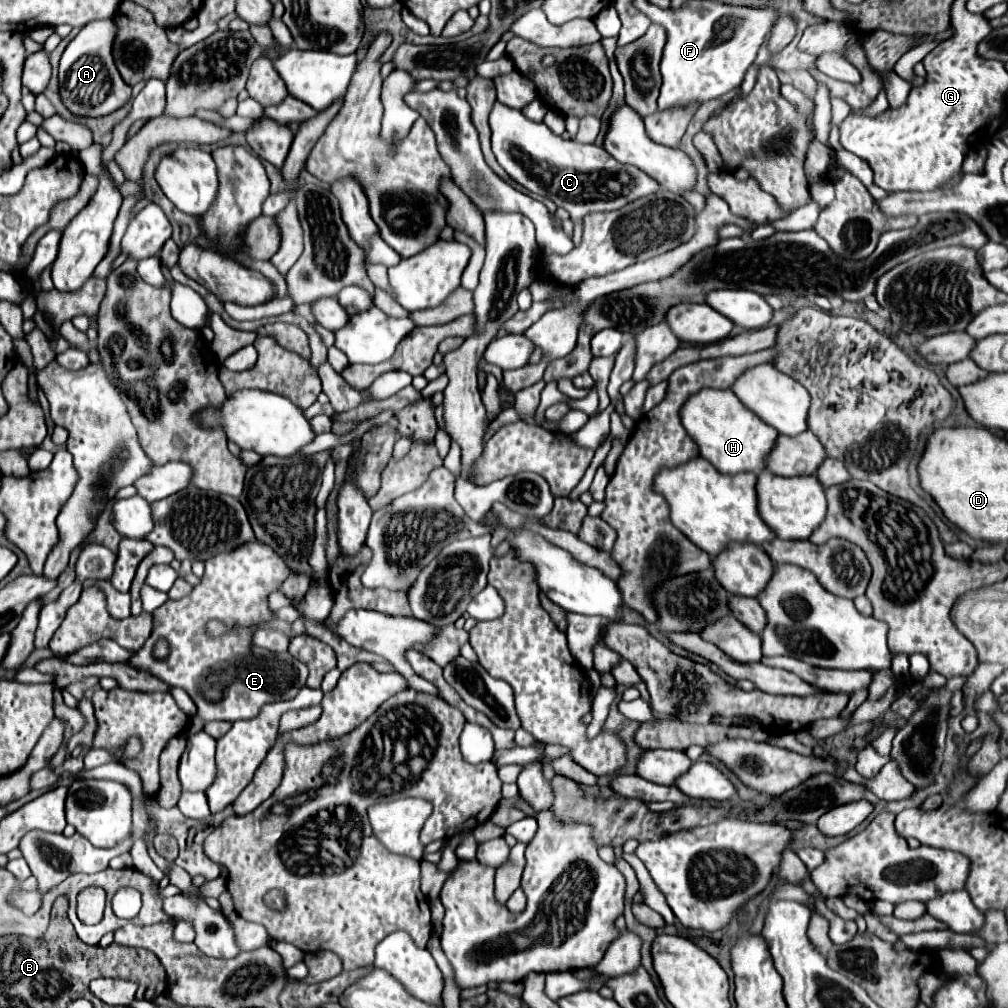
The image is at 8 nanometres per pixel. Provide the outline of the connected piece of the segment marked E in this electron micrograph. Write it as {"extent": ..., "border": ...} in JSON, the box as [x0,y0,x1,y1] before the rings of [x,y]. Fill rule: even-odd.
{"extent":[126,539,308,735],"border":[[[254,539],[234,551],[222,551],[222,555],[210,557],[206,561],[206,573],[190,595],[178,601],[168,599],[152,613],[152,635],[126,663],[146,667],[150,675],[158,675],[166,685],[180,687],[192,697],[198,711],[190,719],[188,735],[202,731],[210,721],[252,719],[262,705],[292,699],[306,685],[308,669],[304,663],[288,653],[270,653],[250,643],[254,626],[276,619],[276,613],[268,609],[268,595],[278,591],[288,575],[282,573],[280,555]],[[214,619],[226,623],[230,635],[210,637],[206,623]],[[158,639],[170,643],[170,657],[166,661],[156,661],[150,655]]]}

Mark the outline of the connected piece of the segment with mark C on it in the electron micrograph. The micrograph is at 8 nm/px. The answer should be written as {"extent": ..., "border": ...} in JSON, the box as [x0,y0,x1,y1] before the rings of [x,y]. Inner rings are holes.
{"extent":[490,105,660,219],"border":[[[494,105],[490,113],[492,151],[504,171],[528,191],[548,197],[570,213],[570,219],[580,219],[590,211],[614,211],[628,201],[652,195],[660,189],[656,179],[650,179],[638,167],[618,163],[598,145],[582,145],[572,139],[554,135],[544,123],[526,119],[518,109]]]}

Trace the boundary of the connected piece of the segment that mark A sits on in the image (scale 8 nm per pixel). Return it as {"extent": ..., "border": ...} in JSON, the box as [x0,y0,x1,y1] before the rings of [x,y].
{"extent":[58,19,132,117],"border":[[[114,19],[90,21],[90,25],[86,25],[66,47],[60,59],[58,79],[60,79],[60,97],[72,113],[86,115],[86,117],[102,117],[120,109],[130,101],[132,89],[122,81],[112,59],[114,35],[116,35]]]}

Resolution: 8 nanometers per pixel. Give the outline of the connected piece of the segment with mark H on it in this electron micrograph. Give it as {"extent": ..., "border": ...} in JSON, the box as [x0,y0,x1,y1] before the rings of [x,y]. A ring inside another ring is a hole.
{"extent":[682,389,778,475],"border":[[[706,389],[706,391],[698,391],[698,395],[692,395],[692,399],[688,399],[682,405],[682,425],[686,427],[686,433],[690,435],[690,439],[694,439],[694,443],[698,443],[700,457],[710,461],[720,473],[730,473],[730,475],[742,473],[742,471],[758,473],[760,469],[764,469],[764,459],[772,451],[776,437],[778,437],[778,431],[774,431],[774,427],[762,423],[758,419],[758,415],[754,415],[748,407],[742,407],[742,401],[732,391]]]}

